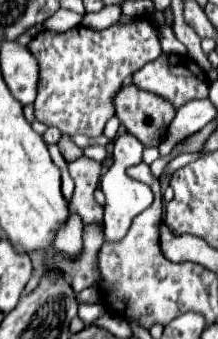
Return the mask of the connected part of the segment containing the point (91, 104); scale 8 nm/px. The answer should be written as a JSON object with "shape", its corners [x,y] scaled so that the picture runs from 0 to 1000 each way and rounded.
{"shape":[[[633,50],[633,62],[615,62],[606,74],[514,74],[477,91],[422,91],[376,74],[330,80],[303,97],[193,91],[128,127],[128,145],[174,174],[174,221],[183,221],[165,351],[220,375],[266,375],[303,398],[376,392],[404,404],[459,404],[486,357],[523,339],[514,286],[550,263],[550,245],[743,156],[716,86],[670,62],[670,50],[661,56]]]}

